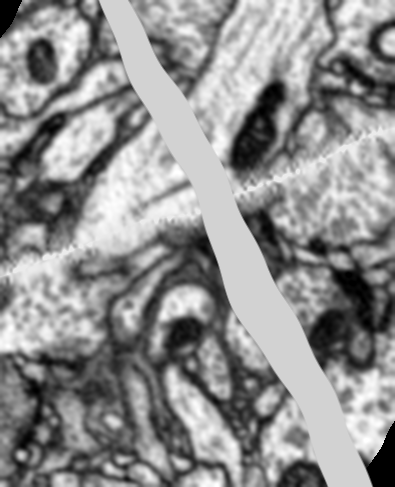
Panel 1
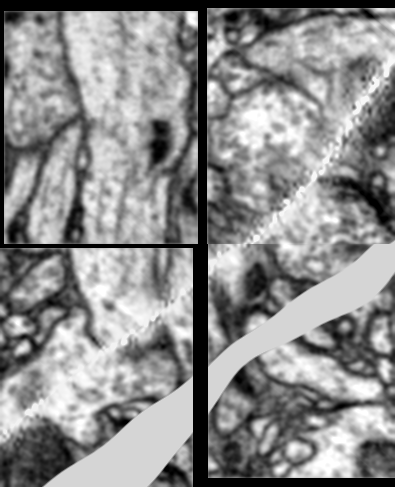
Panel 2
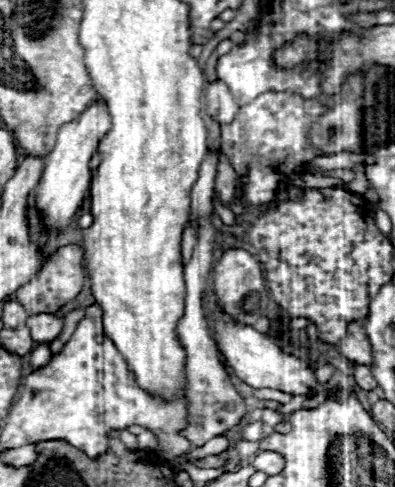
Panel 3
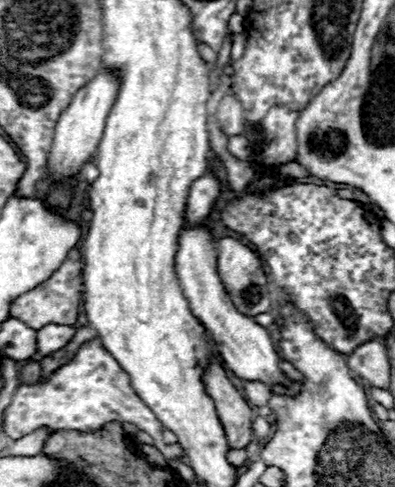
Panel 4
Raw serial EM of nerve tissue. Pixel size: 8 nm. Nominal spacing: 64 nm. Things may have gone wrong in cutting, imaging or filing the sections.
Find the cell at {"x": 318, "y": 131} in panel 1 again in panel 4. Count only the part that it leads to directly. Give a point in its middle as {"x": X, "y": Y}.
{"x": 231, "y": 116}

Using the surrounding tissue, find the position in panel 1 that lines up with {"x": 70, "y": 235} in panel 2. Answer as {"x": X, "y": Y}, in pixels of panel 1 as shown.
{"x": 89, "y": 171}

